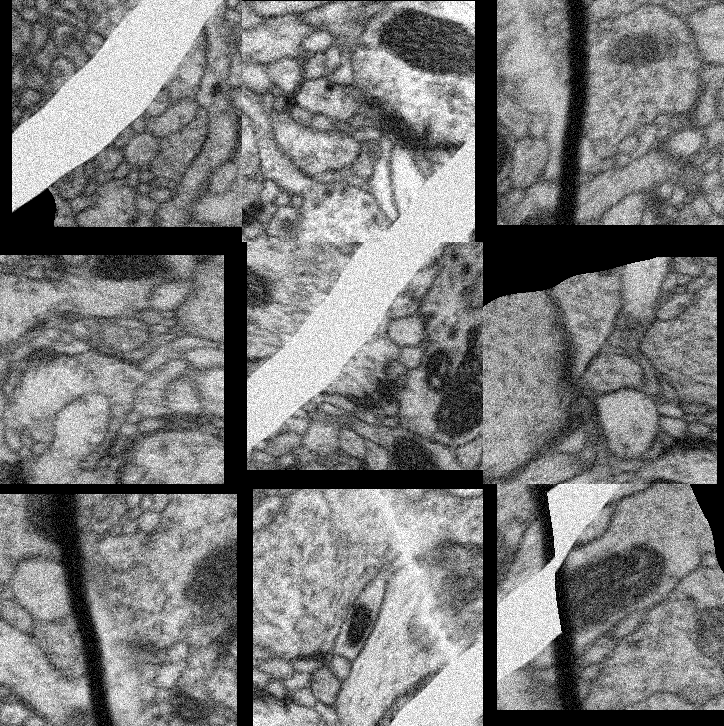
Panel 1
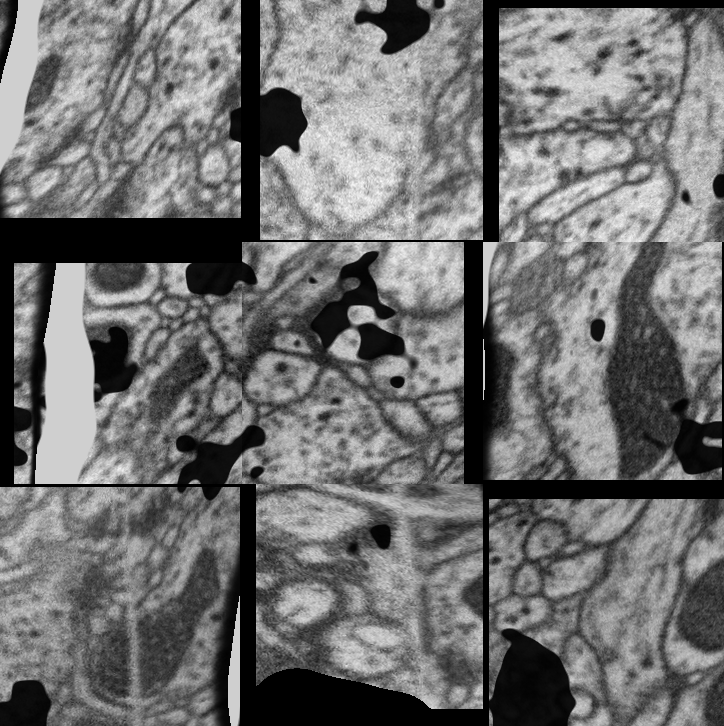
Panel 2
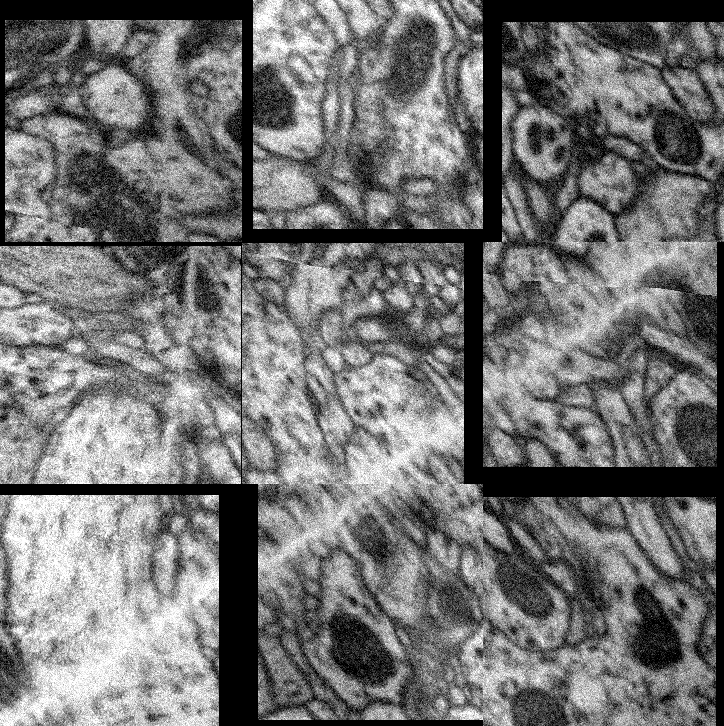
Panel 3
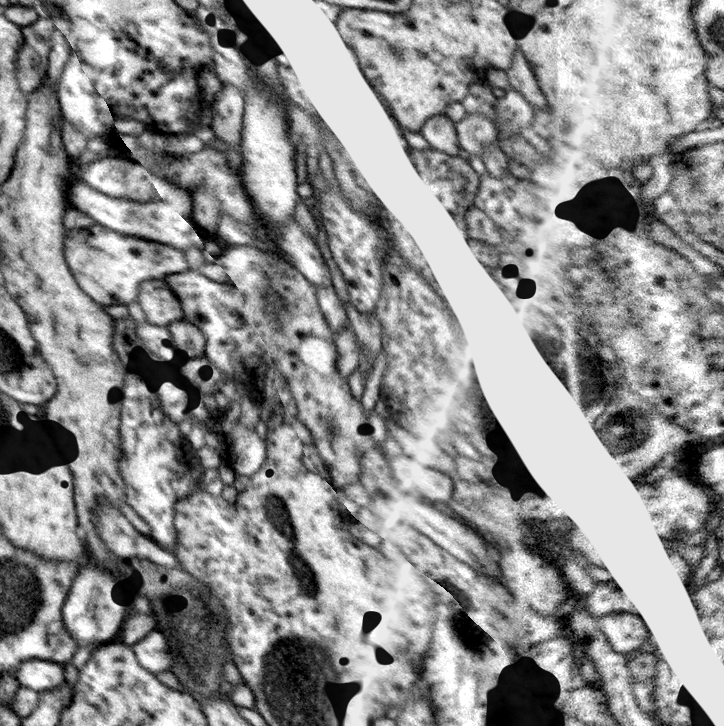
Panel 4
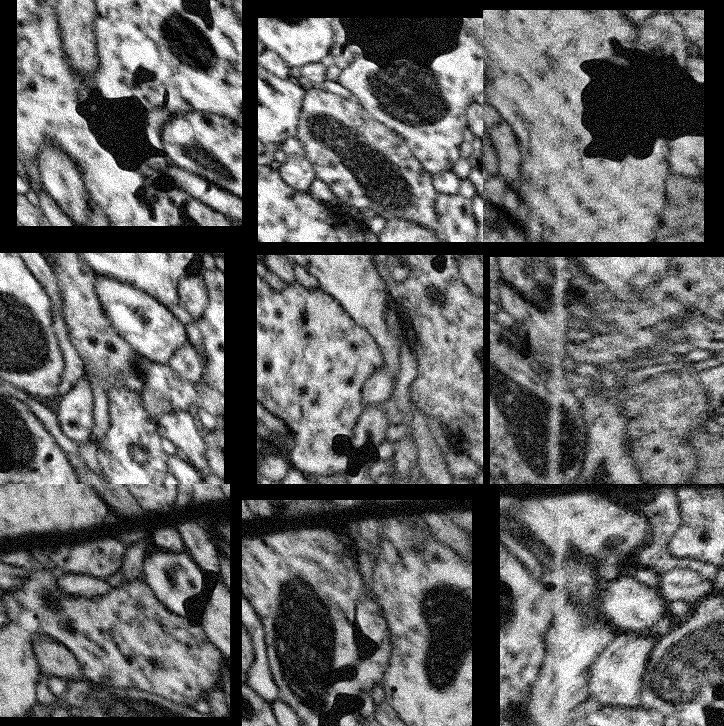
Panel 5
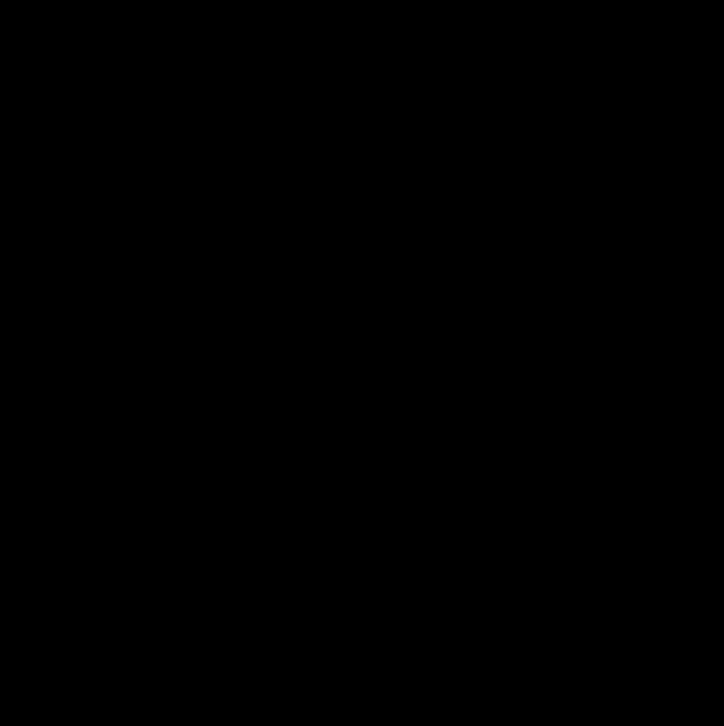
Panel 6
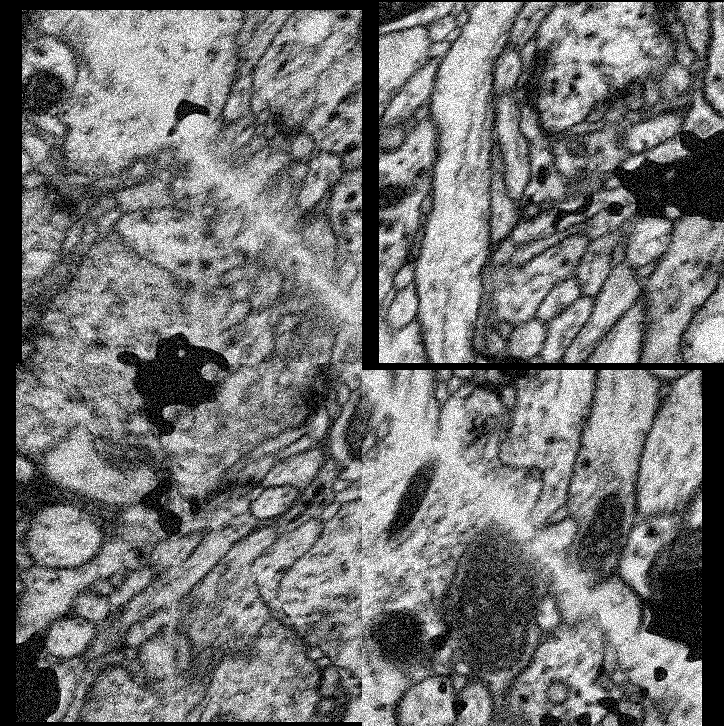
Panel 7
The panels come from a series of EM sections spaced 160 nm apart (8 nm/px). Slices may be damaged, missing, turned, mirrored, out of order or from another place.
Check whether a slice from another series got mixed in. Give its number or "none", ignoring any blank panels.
1

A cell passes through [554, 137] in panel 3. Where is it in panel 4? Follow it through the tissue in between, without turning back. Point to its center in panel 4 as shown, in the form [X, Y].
[152, 652]

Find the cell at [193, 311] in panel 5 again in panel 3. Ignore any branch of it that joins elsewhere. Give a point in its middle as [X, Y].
[507, 452]

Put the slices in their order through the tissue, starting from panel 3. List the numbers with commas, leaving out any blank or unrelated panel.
3, 5, 2, 4, 7

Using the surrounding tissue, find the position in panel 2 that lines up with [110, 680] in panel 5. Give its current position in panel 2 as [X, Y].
[357, 479]

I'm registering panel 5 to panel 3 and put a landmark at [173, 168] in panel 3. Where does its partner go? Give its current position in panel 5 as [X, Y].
[550, 530]

